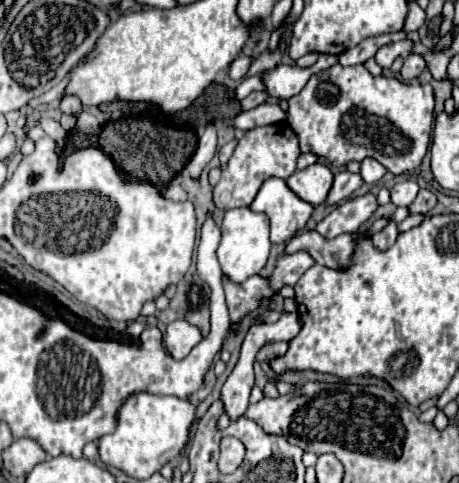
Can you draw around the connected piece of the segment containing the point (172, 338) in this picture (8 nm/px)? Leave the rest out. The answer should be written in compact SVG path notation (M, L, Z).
M175 320L167 326L165 346L175 360L183 360L195 348L195 344L199 344L199 340L203 340L201 330L187 324L187 320Z

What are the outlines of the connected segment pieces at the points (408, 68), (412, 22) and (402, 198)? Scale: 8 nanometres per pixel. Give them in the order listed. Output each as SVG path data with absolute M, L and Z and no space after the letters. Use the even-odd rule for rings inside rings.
M409 54L403 62L403 68L401 68L401 78L403 80L413 80L417 78L425 68L425 60L419 56L419 54Z
M413 2L409 6L409 14L407 14L407 20L405 20L405 28L407 28L407 32L417 32L423 24L425 24L425 12Z
M403 180L403 182L397 182L393 188L391 188L391 202L395 206L409 206L415 196L419 192L419 186L415 180Z

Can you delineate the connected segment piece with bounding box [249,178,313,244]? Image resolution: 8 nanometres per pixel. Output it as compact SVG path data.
M281 178L265 180L249 208L269 216L273 244L291 240L299 230L305 228L313 214L313 206L301 200Z

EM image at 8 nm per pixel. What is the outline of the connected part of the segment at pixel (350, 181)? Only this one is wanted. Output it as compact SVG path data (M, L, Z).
M347 170L335 174L335 182L333 182L333 188L327 196L327 204L337 204L341 200L347 200L361 184L363 184L361 174L351 174Z

